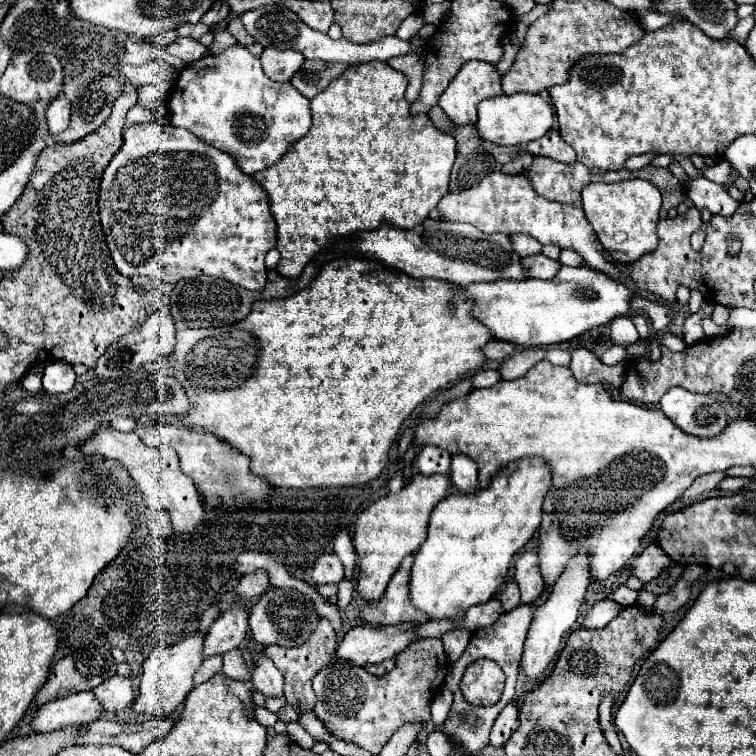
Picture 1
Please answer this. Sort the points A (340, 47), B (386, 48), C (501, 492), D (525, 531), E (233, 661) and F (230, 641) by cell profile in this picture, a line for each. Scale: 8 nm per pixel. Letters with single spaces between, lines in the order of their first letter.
A B
C D
E
F

